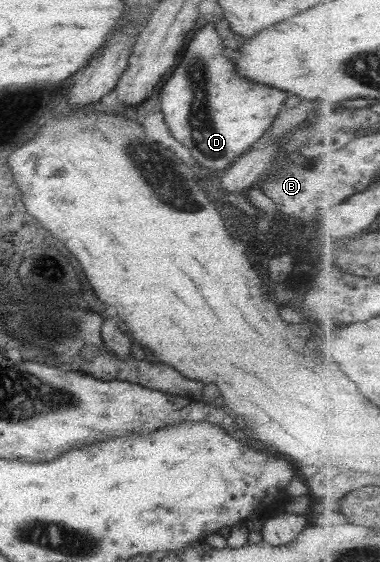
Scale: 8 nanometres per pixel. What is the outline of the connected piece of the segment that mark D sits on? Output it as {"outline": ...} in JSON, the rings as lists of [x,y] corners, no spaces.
{"outline":[[[213,23],[205,24],[193,35],[187,43],[179,65],[163,83],[158,93],[160,112],[163,122],[167,123],[169,133],[177,143],[189,150],[192,159],[205,169],[223,169],[231,165],[243,152],[249,150],[262,133],[273,123],[273,119],[283,109],[285,93],[273,87],[265,87],[253,81],[243,79],[233,67],[231,59],[223,55],[225,46],[216,32]]]}

